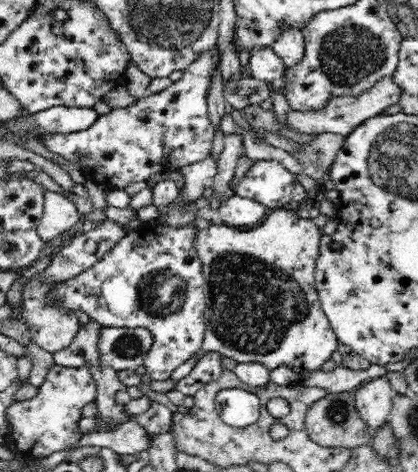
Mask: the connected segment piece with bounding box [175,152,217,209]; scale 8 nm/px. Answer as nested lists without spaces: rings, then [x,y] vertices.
[[[212,152],[205,157],[201,162],[184,166],[178,170],[185,179],[185,186],[181,189],[183,196],[185,196],[185,201],[177,204],[175,208],[182,209],[191,202],[199,201],[202,194],[204,194],[204,190],[213,186],[217,174],[216,160]]]

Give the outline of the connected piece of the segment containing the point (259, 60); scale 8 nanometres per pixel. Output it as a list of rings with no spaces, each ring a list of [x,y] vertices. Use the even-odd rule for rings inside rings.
[[[256,49],[249,58],[249,68],[252,77],[266,83],[282,84],[285,76],[285,66],[274,49]]]

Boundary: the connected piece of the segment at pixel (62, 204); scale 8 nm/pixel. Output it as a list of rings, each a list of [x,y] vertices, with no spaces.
[[[48,191],[45,194],[44,216],[36,228],[42,242],[50,242],[60,234],[74,228],[79,221],[78,209],[61,193]]]

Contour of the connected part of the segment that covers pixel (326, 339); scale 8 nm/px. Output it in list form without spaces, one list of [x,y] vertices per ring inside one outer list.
[[[292,206],[271,210],[252,228],[237,228],[215,221],[208,228],[196,230],[193,249],[201,262],[210,300],[204,340],[196,354],[176,367],[170,380],[178,382],[188,376],[193,362],[208,353],[220,353],[238,363],[260,362],[270,370],[285,369],[300,374],[316,371],[330,360],[339,338],[322,310],[315,285],[315,266],[323,235],[313,219],[301,218]]]

